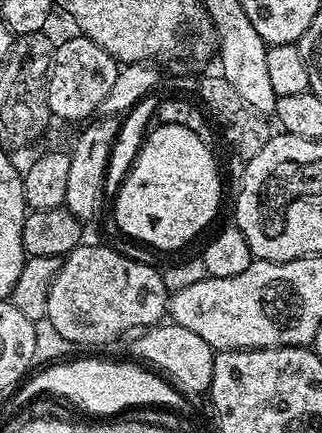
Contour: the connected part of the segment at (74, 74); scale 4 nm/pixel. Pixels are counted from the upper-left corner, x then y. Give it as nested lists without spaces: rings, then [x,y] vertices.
[[[80,33],[74,36],[74,39],[65,39],[56,44],[53,64],[49,67],[49,114],[54,120],[66,119],[69,123],[77,123],[80,119],[92,120],[104,108],[105,98],[107,93],[111,93],[111,85],[115,85],[115,77],[119,70],[117,60],[109,56],[107,49],[99,49],[95,41]]]

